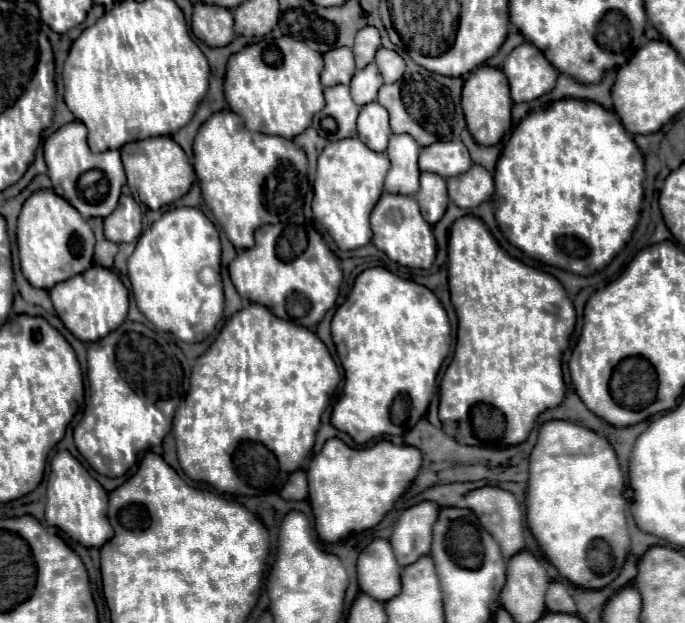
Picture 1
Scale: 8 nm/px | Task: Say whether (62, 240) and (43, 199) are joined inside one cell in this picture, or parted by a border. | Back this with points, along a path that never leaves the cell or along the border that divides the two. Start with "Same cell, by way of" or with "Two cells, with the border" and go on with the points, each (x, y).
Same cell, by way of (43, 213)

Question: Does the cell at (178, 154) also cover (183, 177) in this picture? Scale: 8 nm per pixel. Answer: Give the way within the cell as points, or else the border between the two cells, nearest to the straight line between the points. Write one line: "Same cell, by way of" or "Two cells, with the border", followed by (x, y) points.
Same cell, by way of (181, 166)

